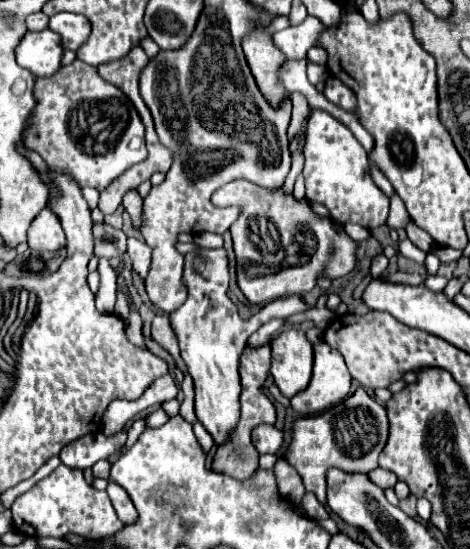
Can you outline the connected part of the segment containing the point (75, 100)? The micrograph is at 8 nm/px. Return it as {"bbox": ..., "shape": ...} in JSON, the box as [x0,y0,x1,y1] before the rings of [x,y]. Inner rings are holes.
{"bbox":[24,60,148,192],"shape":[[[74,60],[68,66],[62,66],[60,72],[48,78],[38,78],[34,86],[34,100],[36,108],[28,118],[28,128],[24,130],[24,146],[28,150],[38,152],[44,162],[52,170],[70,172],[76,182],[84,186],[92,186],[98,192],[106,190],[120,174],[124,174],[134,164],[142,162],[148,152],[144,144],[144,124],[134,108],[134,104],[124,96],[120,88],[102,80],[94,66]]]}

